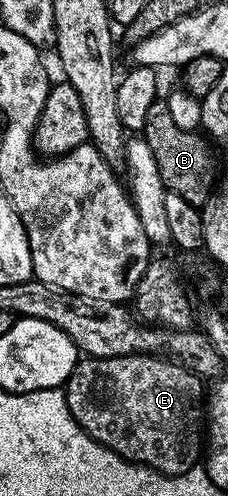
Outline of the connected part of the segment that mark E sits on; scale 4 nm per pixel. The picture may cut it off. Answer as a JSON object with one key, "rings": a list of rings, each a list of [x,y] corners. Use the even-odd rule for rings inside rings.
{"rings":[[[127,354],[117,358],[90,358],[81,357],[76,363],[76,367],[70,372],[68,381],[64,383],[64,399],[70,408],[73,420],[84,428],[98,444],[110,448],[115,454],[121,454],[130,462],[139,462],[141,466],[148,466],[156,470],[159,474],[185,474],[193,466],[197,465],[202,458],[202,427],[206,422],[206,386],[199,374],[193,374],[191,370],[180,365],[175,360],[169,360],[164,356],[154,354]]]}

